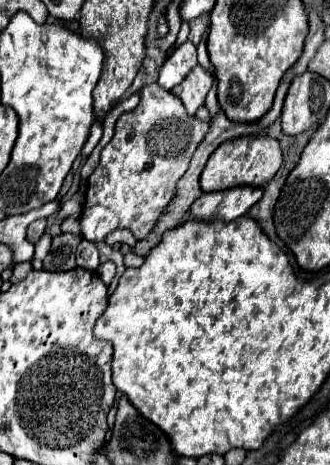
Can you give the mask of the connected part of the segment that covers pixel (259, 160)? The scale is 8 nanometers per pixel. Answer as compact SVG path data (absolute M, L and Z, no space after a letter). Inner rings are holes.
M247 135L239 139L231 139L221 143L213 155L209 157L203 173L201 173L201 189L203 191L221 191L237 185L255 185L263 187L281 167L283 153L279 141L269 135Z

